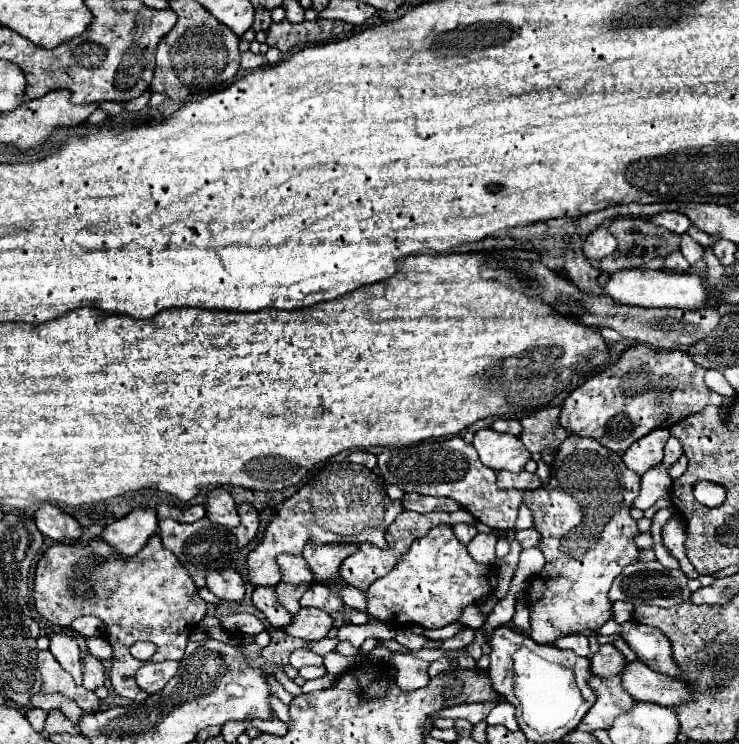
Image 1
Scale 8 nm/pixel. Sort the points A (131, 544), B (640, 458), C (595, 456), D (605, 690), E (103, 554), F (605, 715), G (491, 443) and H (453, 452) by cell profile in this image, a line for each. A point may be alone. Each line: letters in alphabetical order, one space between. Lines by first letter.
A
B
C
D F
E
G
H

